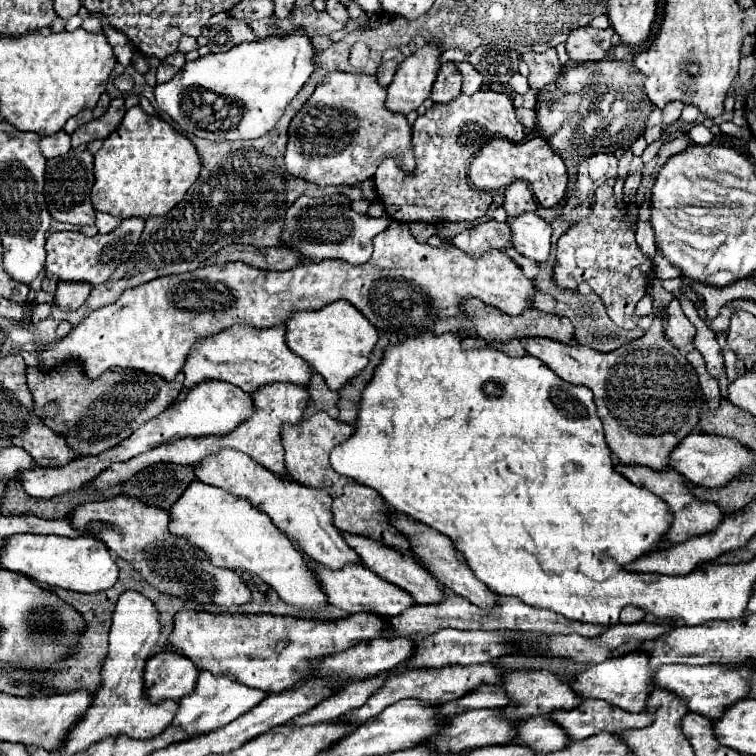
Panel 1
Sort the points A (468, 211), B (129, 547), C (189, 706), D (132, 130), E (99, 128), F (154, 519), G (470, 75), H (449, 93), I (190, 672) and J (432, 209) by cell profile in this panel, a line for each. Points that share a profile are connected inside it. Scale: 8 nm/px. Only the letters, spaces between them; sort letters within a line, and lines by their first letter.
A J
B F
C
D
E
G
H
I

